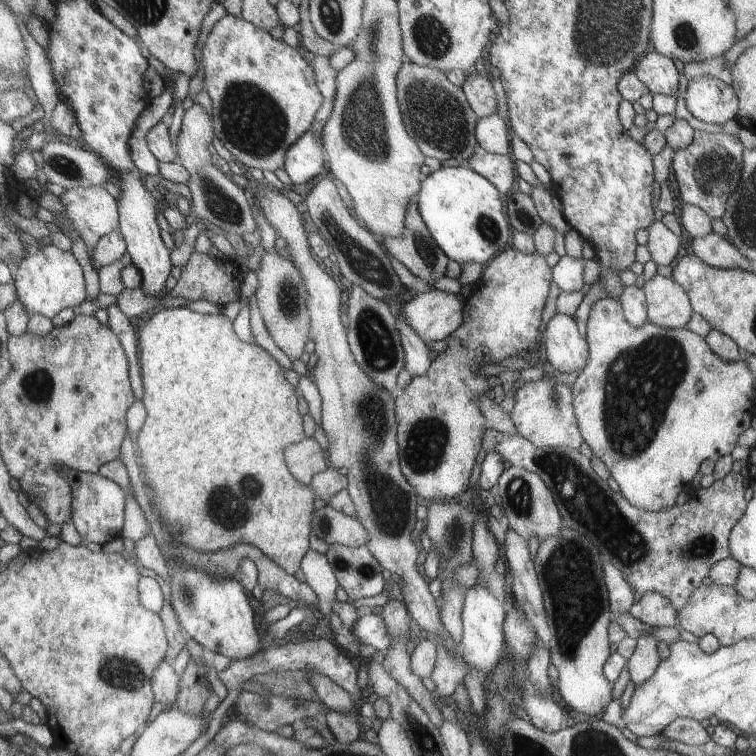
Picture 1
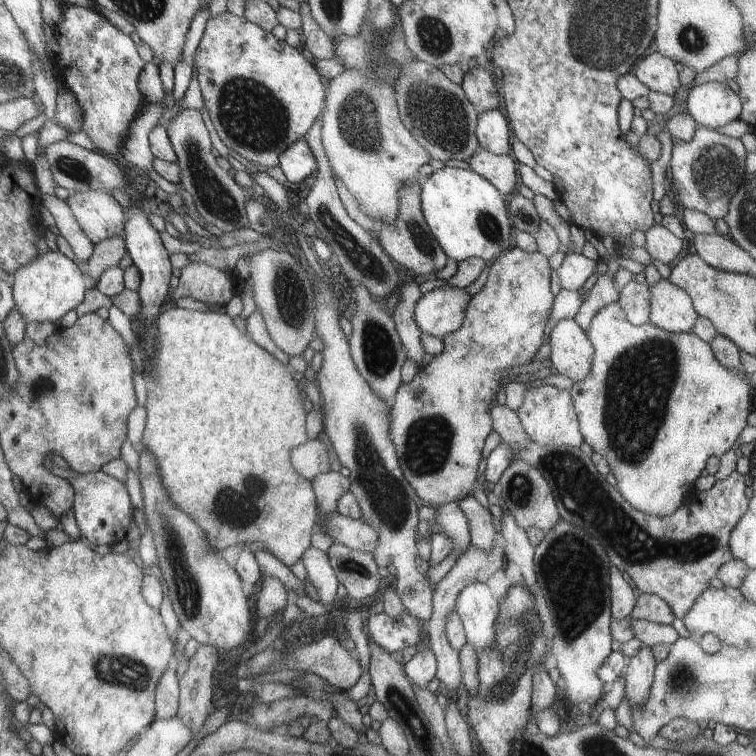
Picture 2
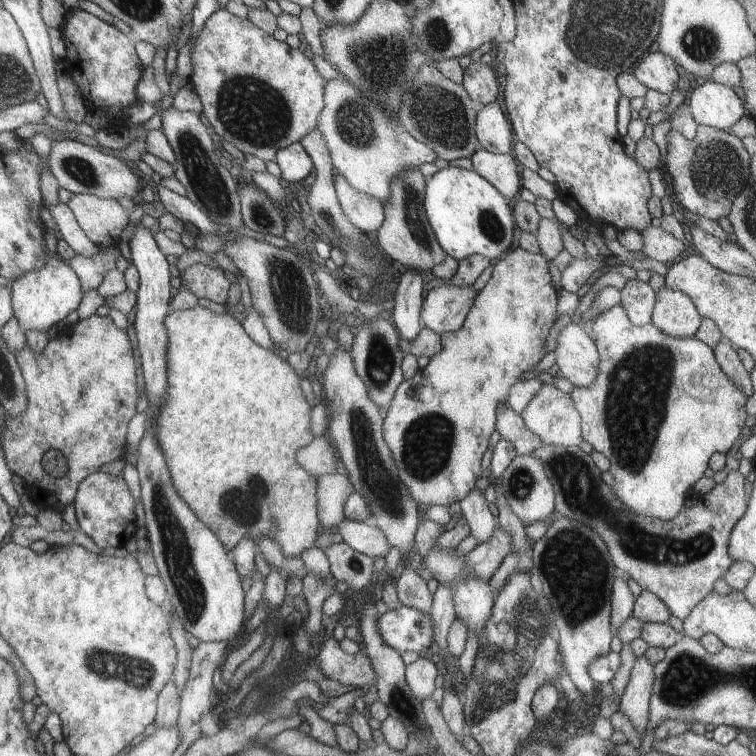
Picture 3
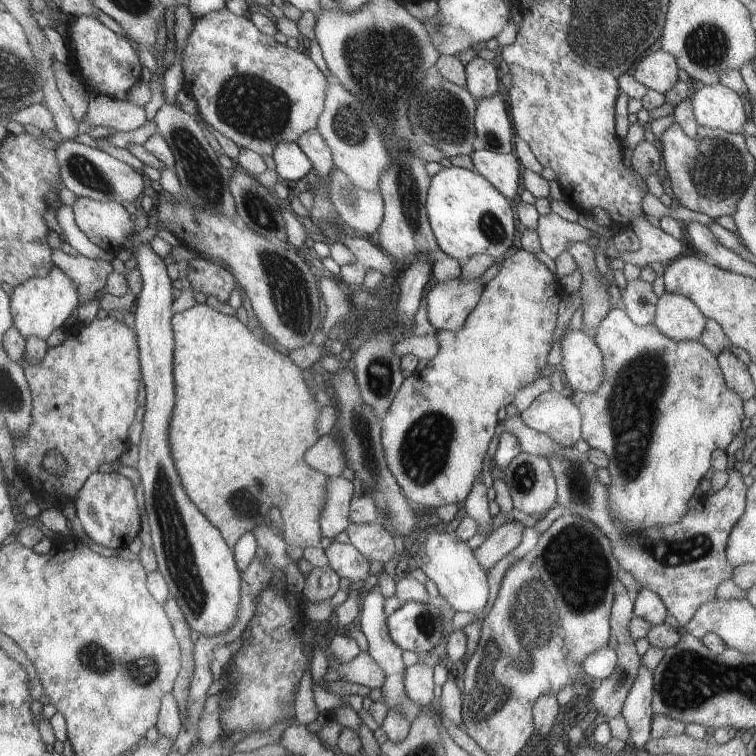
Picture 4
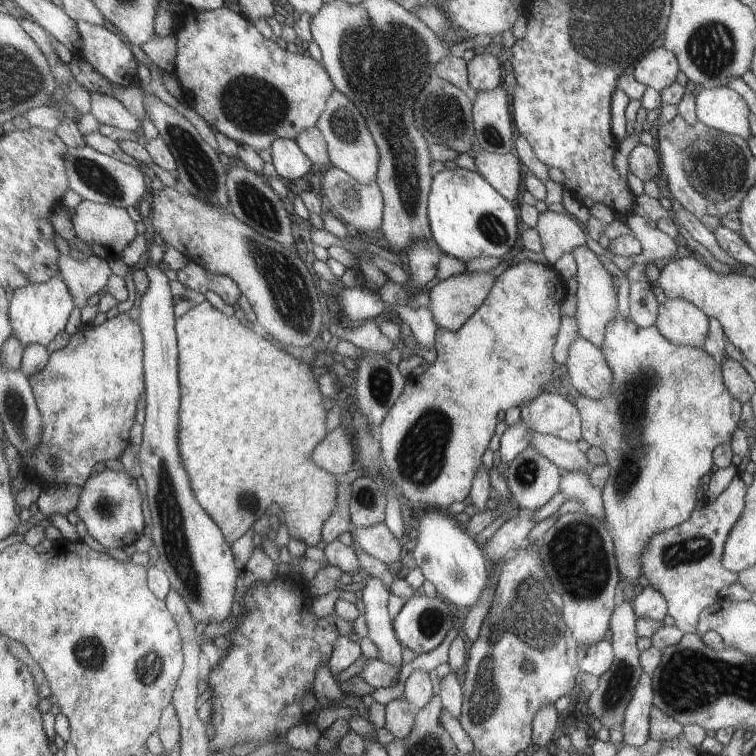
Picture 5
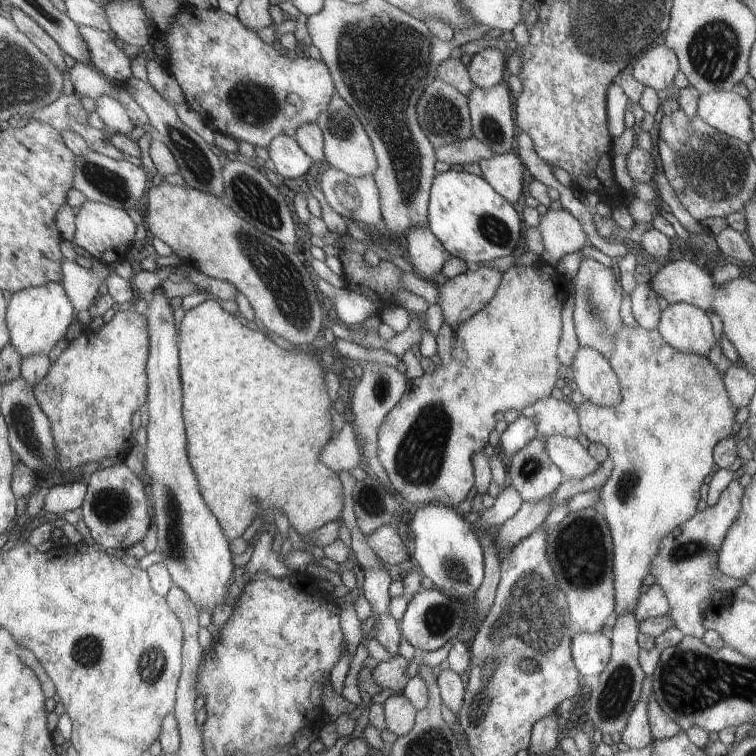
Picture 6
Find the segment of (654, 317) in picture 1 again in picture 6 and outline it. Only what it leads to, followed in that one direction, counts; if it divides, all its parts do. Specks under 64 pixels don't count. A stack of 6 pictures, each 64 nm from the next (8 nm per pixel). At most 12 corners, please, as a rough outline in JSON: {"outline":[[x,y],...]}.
{"outline":[[666,306],[657,329],[680,352],[708,354],[716,342],[705,309]]}

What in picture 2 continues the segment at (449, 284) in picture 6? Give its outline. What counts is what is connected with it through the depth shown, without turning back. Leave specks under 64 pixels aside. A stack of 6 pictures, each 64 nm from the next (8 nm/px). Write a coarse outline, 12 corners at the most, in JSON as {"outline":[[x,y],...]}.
{"outline":[[458,287],[424,288],[414,308],[421,334],[457,331],[472,299]]}

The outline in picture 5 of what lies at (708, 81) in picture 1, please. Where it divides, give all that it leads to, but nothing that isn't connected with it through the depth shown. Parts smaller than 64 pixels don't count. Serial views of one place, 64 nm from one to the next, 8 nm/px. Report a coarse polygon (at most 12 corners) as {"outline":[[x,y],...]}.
{"outline":[[730,87],[696,95],[697,120],[750,140],[750,109]]}

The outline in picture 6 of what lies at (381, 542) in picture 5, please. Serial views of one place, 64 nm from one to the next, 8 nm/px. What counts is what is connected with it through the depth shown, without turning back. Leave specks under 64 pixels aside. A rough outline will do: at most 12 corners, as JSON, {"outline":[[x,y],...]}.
{"outline":[[392,525],[366,535],[385,566],[409,565],[406,545]]}

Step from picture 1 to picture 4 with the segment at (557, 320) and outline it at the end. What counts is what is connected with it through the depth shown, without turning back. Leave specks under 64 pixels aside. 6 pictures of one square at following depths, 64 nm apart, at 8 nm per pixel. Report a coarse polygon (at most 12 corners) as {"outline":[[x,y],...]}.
{"outline":[[582,329],[562,338],[568,386],[592,393],[604,379],[601,348]]}

